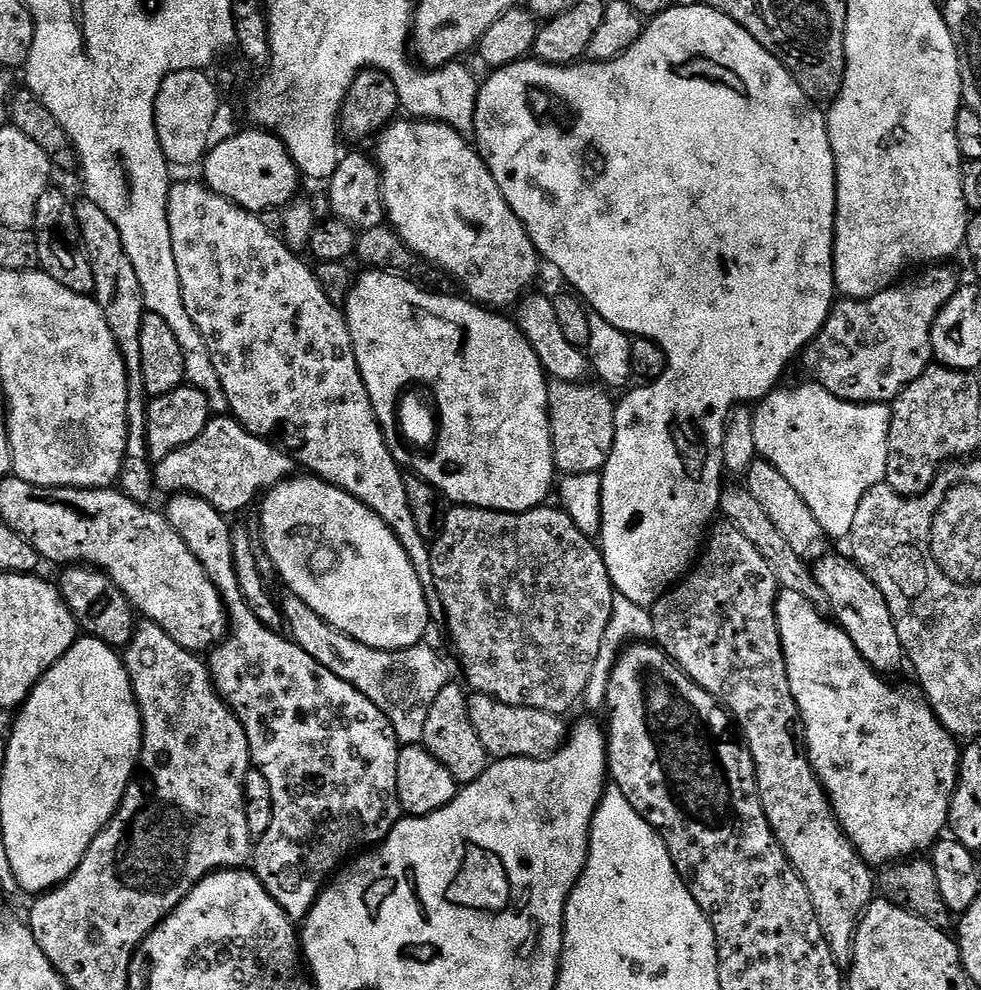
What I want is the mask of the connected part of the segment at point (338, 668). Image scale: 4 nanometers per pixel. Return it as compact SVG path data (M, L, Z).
M284 590L278 596L278 607L284 617L284 623L291 639L310 658L314 658L330 674L338 674L342 682L350 682L390 722L390 726L396 731L396 739L401 745L420 744L424 739L426 730L426 717L430 714L430 706L434 706L434 698L438 698L438 690L449 683L450 676L444 669L444 660L432 648L427 648L427 643L415 644L413 648L403 648L397 652L383 652L377 648L366 646L346 634L342 634L337 628L330 627L326 621L302 598L298 598L293 592Z

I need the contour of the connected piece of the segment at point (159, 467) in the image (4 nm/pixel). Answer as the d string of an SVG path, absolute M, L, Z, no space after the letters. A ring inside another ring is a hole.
M216 414L194 442L174 450L155 465L155 487L160 492L190 492L210 502L210 506L218 511L231 514L242 511L252 499L255 501L268 489L289 479L293 475L292 468L294 460L291 455L275 448L267 439L246 431L231 415Z

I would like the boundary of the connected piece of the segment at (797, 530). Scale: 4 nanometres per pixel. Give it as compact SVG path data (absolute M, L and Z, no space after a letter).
M758 458L749 468L744 482L747 482L746 490L758 501L763 512L772 521L772 525L782 534L797 556L807 562L824 558L828 550L826 549L826 533L822 531L820 523L814 518L812 508L806 506L805 500L797 493L793 484L787 482L785 476L776 467Z

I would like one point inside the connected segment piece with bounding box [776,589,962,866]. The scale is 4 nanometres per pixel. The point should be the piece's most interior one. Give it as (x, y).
(889, 768)

